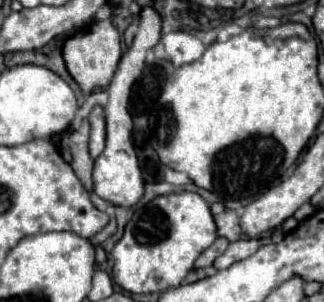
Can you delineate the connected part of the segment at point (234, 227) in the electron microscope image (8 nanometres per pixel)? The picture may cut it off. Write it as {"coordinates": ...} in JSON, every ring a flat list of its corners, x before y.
{"coordinates":[[223,210,223,212,215,214,215,224,217,224,217,234,227,238,229,242,241,238,239,216,233,210]]}

